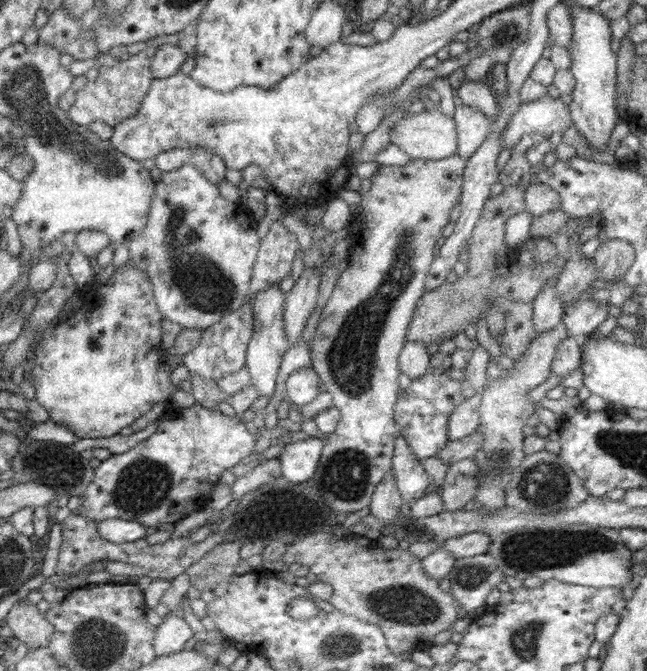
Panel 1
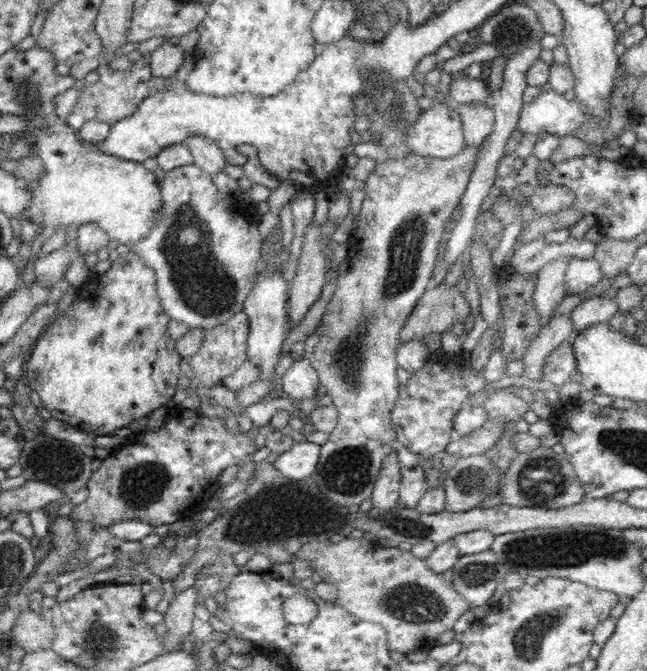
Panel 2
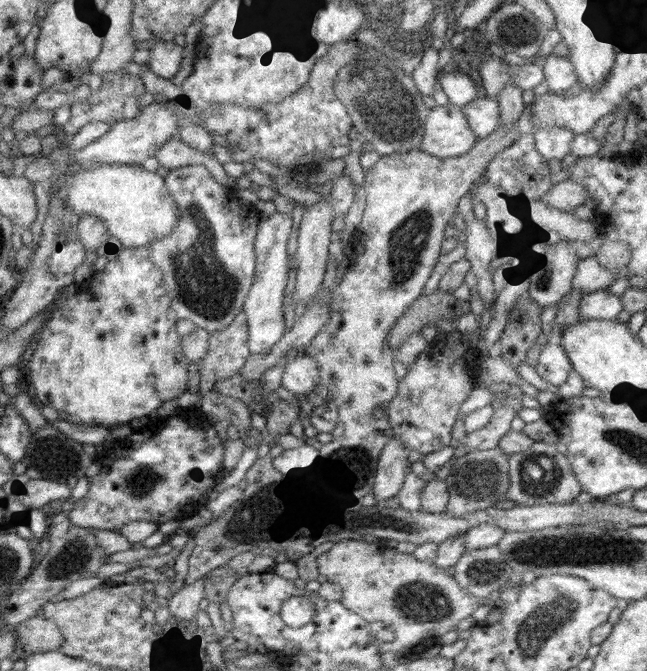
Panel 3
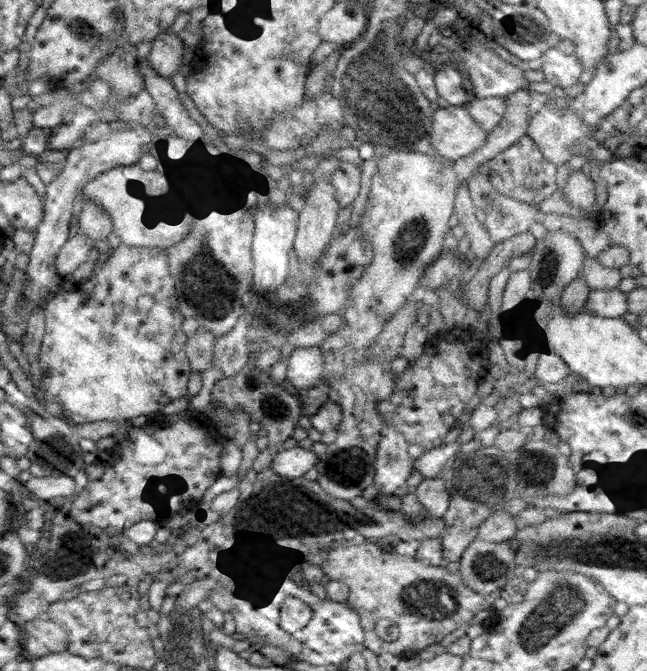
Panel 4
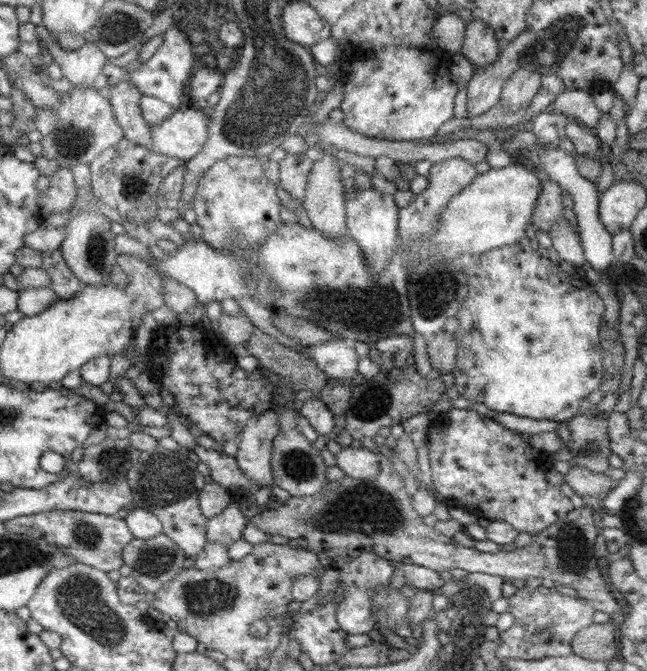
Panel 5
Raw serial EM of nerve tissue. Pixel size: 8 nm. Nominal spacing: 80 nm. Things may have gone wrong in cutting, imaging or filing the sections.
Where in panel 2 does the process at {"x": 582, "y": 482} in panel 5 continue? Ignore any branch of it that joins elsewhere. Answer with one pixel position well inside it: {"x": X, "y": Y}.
{"x": 34, "y": 495}

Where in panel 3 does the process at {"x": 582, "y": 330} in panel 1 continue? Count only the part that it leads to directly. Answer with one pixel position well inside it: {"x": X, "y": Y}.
{"x": 597, "y": 305}

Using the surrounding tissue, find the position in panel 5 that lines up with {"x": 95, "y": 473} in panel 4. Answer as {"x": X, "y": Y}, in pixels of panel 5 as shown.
{"x": 551, "y": 473}

